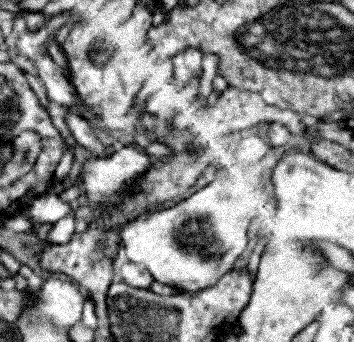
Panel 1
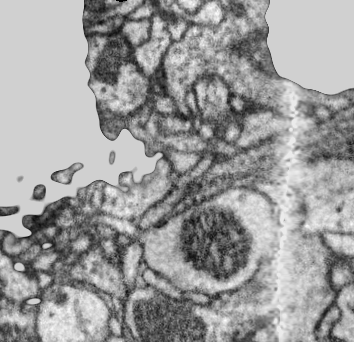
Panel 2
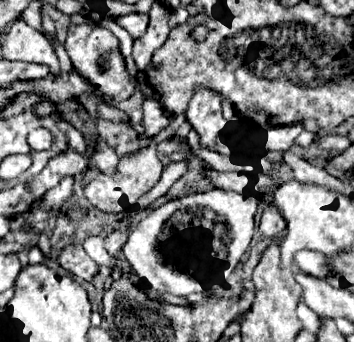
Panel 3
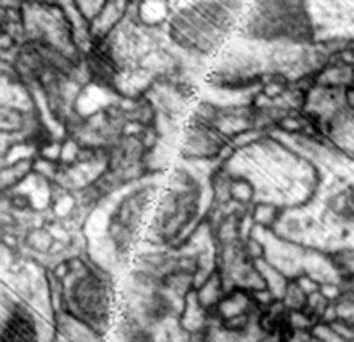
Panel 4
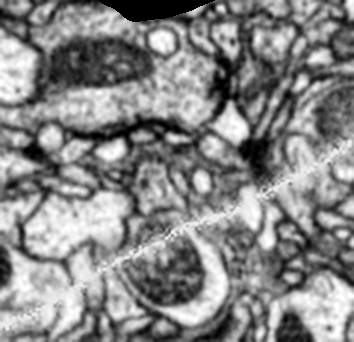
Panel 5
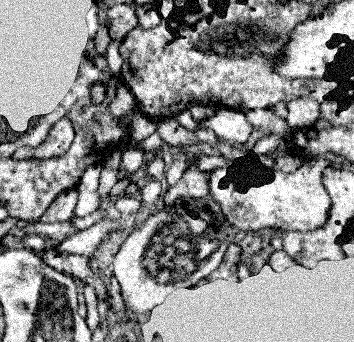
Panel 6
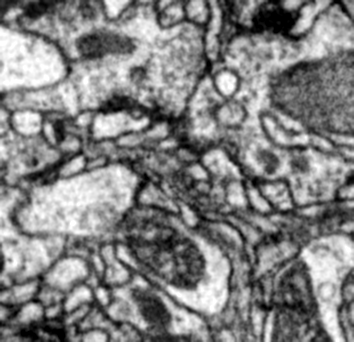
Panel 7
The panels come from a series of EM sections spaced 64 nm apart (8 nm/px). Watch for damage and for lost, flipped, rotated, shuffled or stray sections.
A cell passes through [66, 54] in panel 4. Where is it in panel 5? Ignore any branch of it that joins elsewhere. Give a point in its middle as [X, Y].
[271, 44]

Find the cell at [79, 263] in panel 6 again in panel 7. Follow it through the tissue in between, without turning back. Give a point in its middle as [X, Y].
[274, 255]

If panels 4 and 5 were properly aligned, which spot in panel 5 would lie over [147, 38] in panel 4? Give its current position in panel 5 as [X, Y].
[169, 69]

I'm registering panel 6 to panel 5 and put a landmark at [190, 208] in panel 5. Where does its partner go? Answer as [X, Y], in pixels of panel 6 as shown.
[166, 187]

